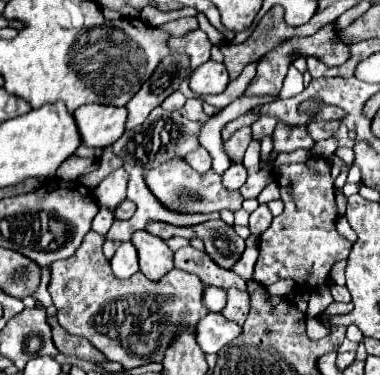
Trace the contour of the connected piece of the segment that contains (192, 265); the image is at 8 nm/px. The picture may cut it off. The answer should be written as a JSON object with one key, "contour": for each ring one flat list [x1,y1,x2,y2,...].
{"contour":[[192,246,180,248,176,252,174,266,180,268,180,270,186,270,186,272,196,274,206,286,216,286,216,288,222,288,222,290,238,288,242,292,248,290,246,282,238,274,234,274,232,270,224,270,224,268,216,266,210,260,210,256,206,256,206,252,194,250]]}

